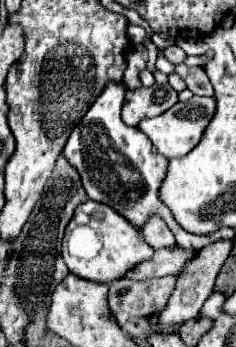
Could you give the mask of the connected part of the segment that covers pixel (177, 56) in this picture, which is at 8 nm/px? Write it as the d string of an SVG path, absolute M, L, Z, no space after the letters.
M177 45L165 47L165 49L161 49L161 53L163 53L163 57L165 57L169 63L173 63L173 65L183 63L183 59L185 59L185 53L183 53L183 51L181 51Z

